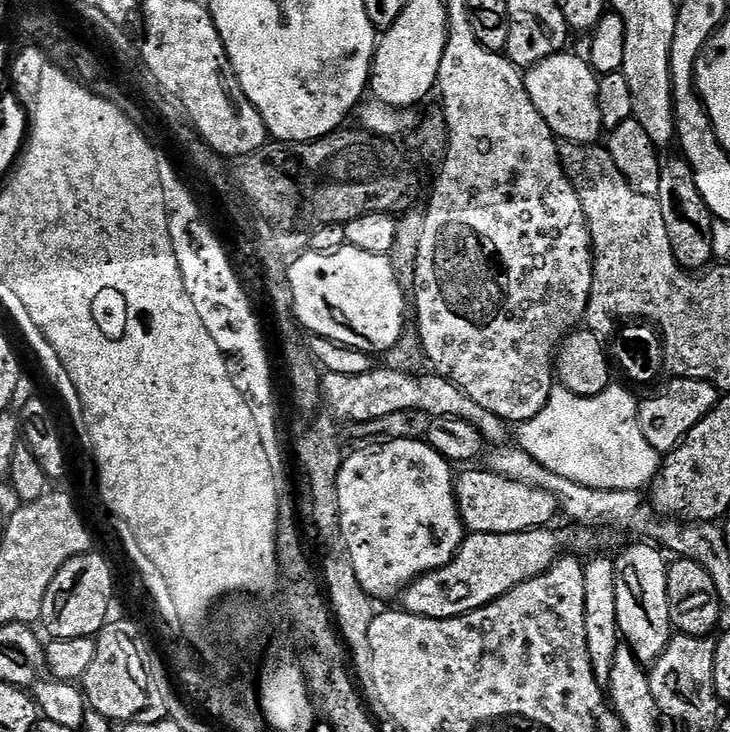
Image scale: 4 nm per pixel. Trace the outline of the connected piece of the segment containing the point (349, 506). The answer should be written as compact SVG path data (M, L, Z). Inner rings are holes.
M420 438L385 439L383 442L372 442L369 444L372 444L369 448L360 448L357 452L352 453L349 451L347 455L345 455L343 462L340 464L340 469L338 470L336 509L340 515L340 539L359 591L363 592L368 598L373 598L373 596L392 595L392 597L395 597L397 594L403 592L404 587L412 580L416 580L419 576L425 576L428 572L438 570L442 566L446 566L450 563L452 561L452 555L460 549L460 543L464 540L466 529L463 522L460 521L460 511L456 506L454 468L449 461L442 458L442 454L438 454L427 442Z

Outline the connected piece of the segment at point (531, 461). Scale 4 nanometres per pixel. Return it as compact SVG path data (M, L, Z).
M496 446L487 453L487 471L496 472L500 476L510 478L514 482L522 482L531 488L541 488L549 492L556 500L556 507L561 513L569 516L571 523L576 526L593 526L592 524L609 524L616 528L619 524L628 524L636 516L640 508L639 491L627 492L626 490L598 490L590 486L582 486L578 482L570 482L570 478L562 478L562 474L554 474L546 470L526 450L518 446Z

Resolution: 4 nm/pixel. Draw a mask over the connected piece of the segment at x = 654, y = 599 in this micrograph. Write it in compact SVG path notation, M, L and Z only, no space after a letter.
M632 544L614 560L616 625L620 628L623 643L632 649L637 660L645 666L651 666L659 658L670 639L666 594L668 564L665 553L659 547L648 544Z

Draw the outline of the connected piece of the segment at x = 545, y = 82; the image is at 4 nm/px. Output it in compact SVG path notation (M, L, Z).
M571 51L557 52L556 55L538 62L534 67L523 73L524 85L530 94L530 102L542 114L544 121L550 126L553 136L570 144L590 144L602 132L598 110L599 79L597 73L592 71L592 65L583 55L571 56Z

